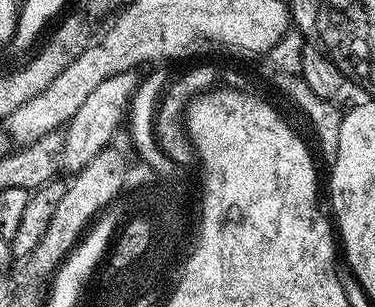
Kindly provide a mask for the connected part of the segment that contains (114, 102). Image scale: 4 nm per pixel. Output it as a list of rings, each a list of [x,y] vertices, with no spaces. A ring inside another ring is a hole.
[[[128,70],[119,76],[111,76],[107,80],[103,80],[103,84],[99,84],[99,88],[95,88],[95,92],[91,92],[91,96],[87,96],[87,100],[83,100],[79,112],[75,112],[75,116],[68,120],[67,129],[64,131],[63,158],[67,166],[69,162],[70,171],[76,172],[84,168],[100,150],[106,149],[112,143],[109,141],[112,140],[113,133],[120,126],[122,129],[133,95],[139,89],[139,77],[137,78],[137,76],[139,76],[137,70]]]

